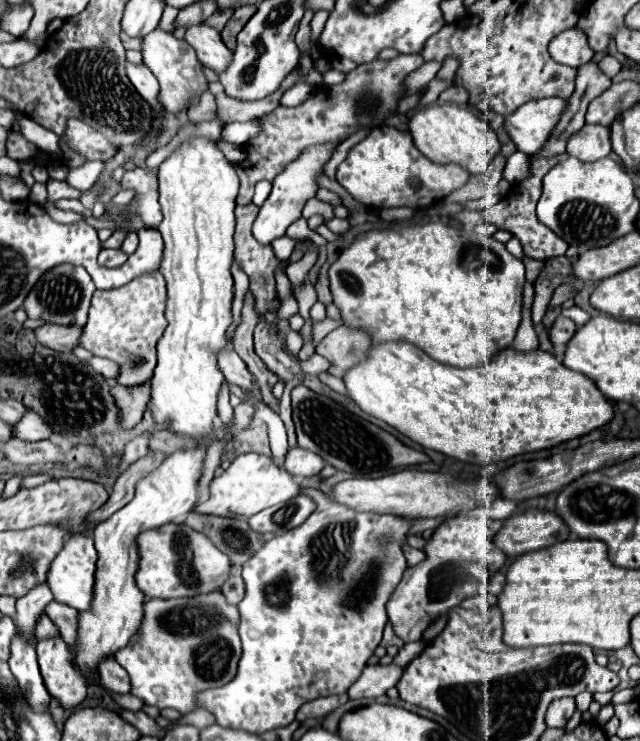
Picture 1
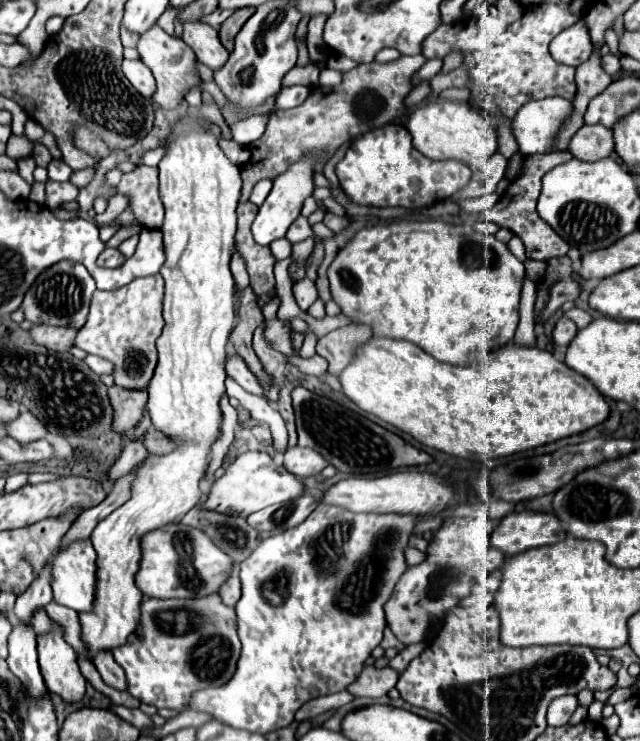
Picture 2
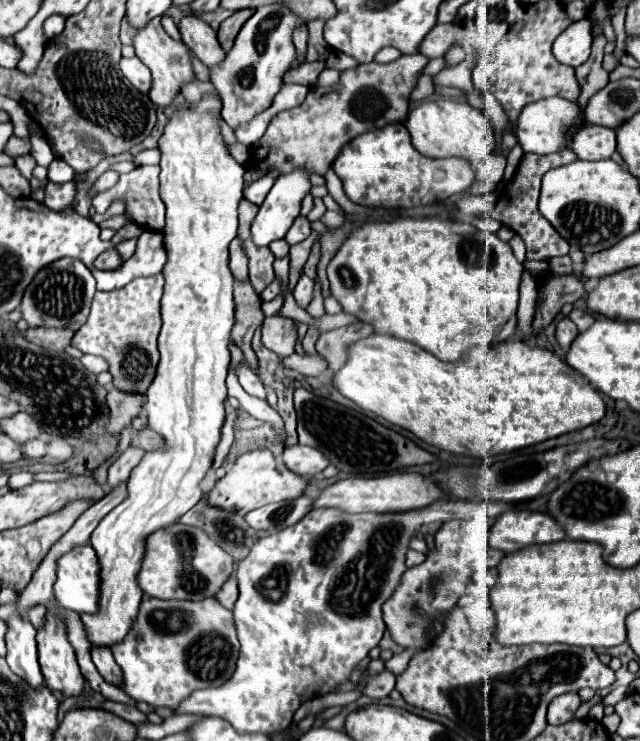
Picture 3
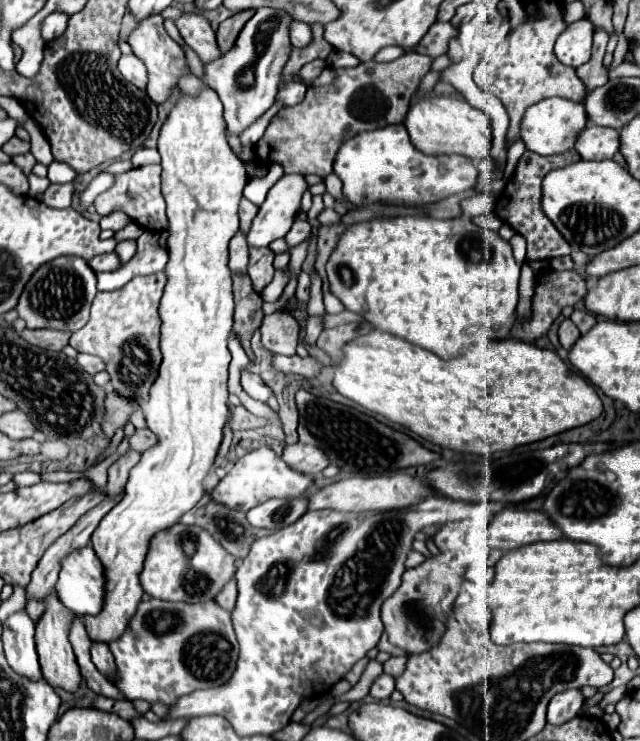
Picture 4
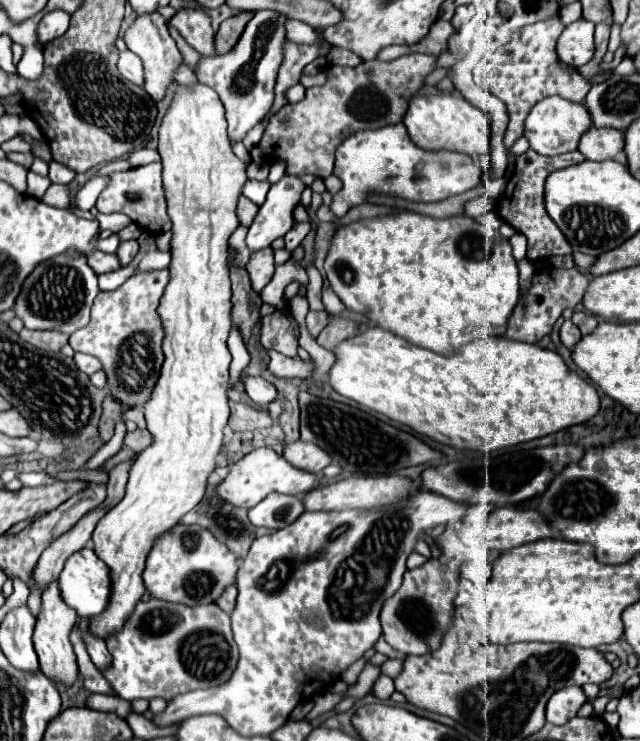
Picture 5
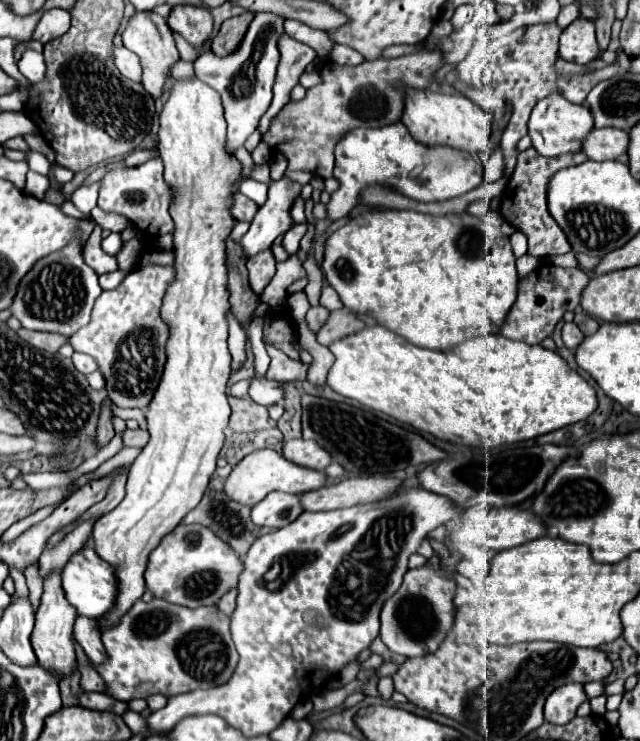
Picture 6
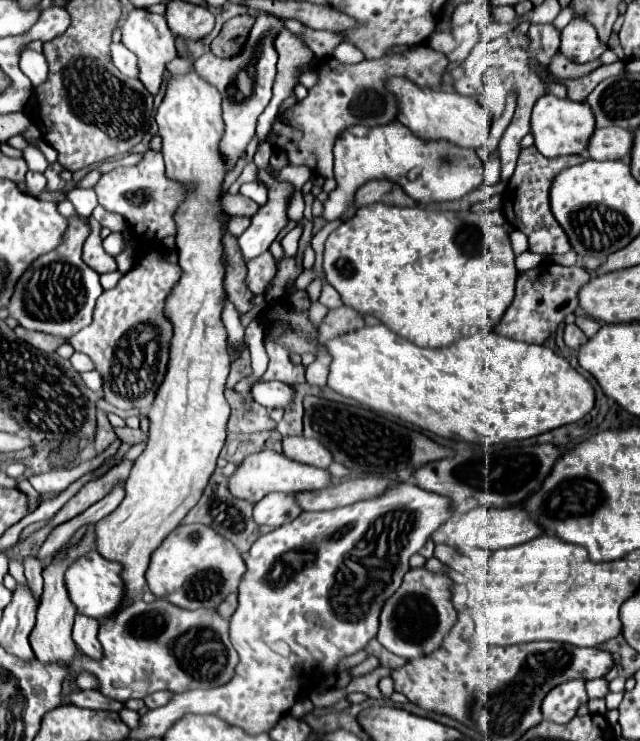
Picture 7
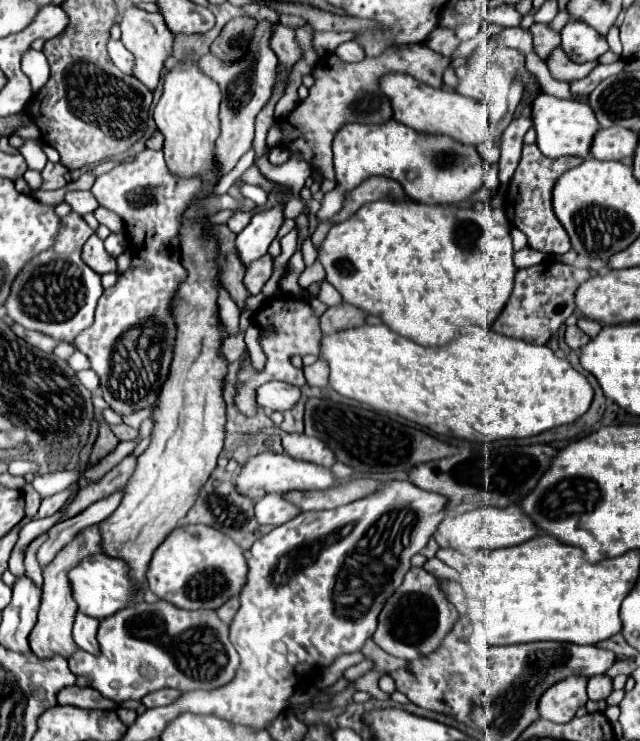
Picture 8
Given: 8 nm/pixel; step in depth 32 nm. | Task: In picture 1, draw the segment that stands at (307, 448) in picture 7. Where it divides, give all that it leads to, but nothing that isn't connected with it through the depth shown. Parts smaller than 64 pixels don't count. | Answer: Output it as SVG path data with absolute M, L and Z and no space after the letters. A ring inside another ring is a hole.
M290 448L286 458L284 458L284 468L292 474L292 476L316 476L320 474L320 470L324 468L324 460L320 460L320 456L316 456L316 452L308 452L304 448Z

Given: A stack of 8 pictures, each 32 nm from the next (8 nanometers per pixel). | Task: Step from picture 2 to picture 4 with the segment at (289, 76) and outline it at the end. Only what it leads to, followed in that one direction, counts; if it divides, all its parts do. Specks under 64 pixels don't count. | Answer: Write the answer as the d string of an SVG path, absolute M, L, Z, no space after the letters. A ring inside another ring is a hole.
M316 59L308 64L305 64L298 73L298 79L307 83L315 79L327 67L326 61Z

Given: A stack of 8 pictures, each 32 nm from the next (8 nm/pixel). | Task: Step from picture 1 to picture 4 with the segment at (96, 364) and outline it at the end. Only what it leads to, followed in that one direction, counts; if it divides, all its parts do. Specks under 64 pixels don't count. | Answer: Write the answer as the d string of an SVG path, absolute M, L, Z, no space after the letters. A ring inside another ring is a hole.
M78 354L76 356L76 362L88 374L96 374L96 372L104 370L104 362L100 358L96 358L96 356L90 356L90 354Z

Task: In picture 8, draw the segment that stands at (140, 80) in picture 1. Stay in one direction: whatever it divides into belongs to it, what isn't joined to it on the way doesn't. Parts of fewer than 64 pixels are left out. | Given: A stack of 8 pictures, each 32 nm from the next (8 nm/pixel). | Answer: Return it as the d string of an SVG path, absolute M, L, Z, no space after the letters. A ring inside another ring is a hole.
M120 40L108 42L108 56L124 74L132 74L132 62L134 62L132 54L124 48L124 44Z

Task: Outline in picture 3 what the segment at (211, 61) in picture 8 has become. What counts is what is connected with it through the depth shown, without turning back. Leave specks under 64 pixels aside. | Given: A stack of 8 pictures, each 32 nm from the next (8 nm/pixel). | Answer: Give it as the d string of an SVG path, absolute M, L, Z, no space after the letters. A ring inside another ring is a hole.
M260 6L254 16L242 26L226 58L220 64L210 66L210 82L218 90L224 104L222 118L232 130L262 114L278 94L282 86L282 76L296 54L296 48L292 44L292 30L296 22L296 14L292 14L284 6Z

